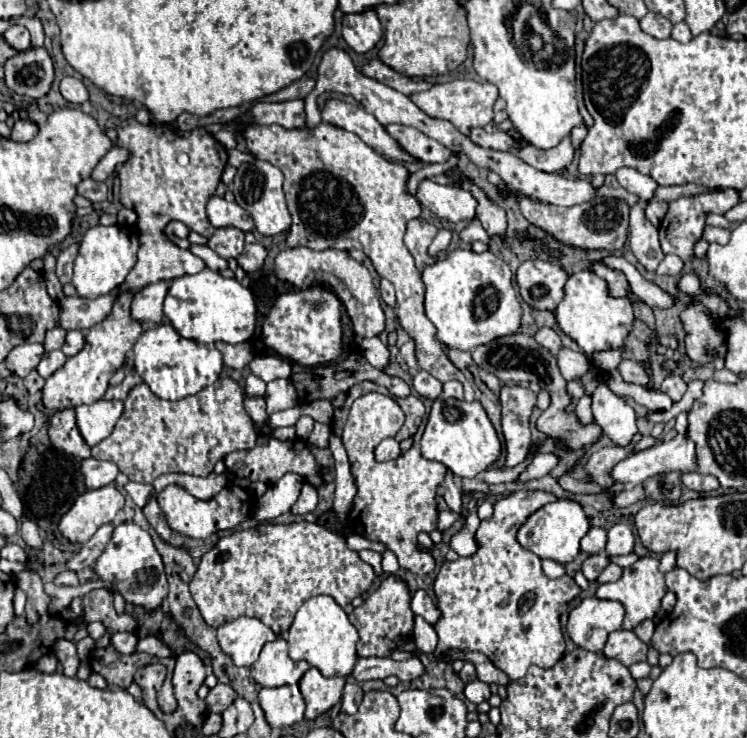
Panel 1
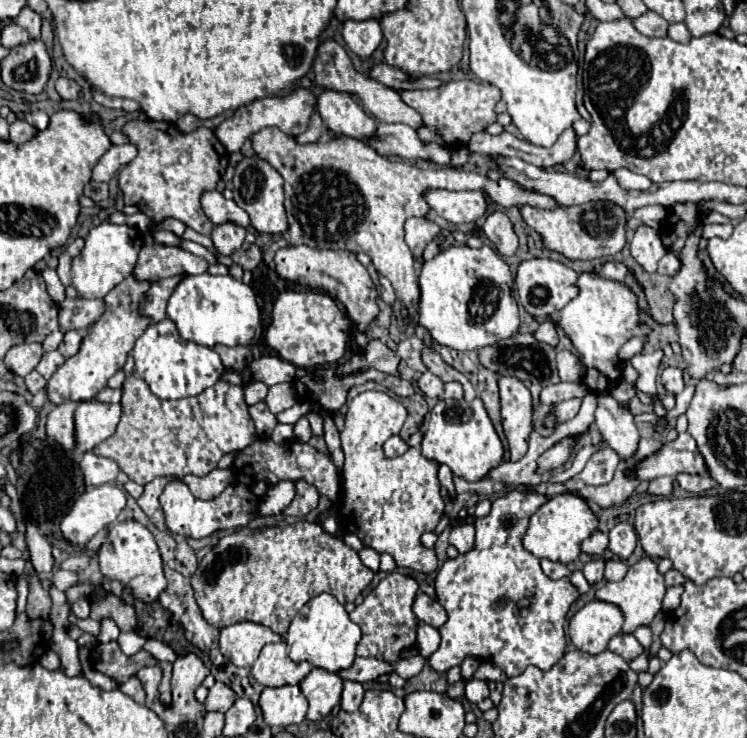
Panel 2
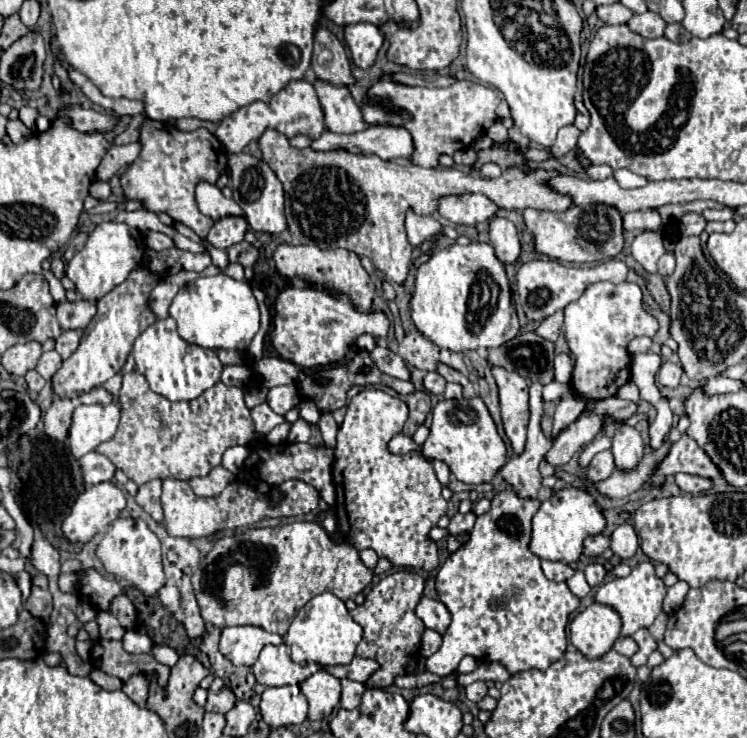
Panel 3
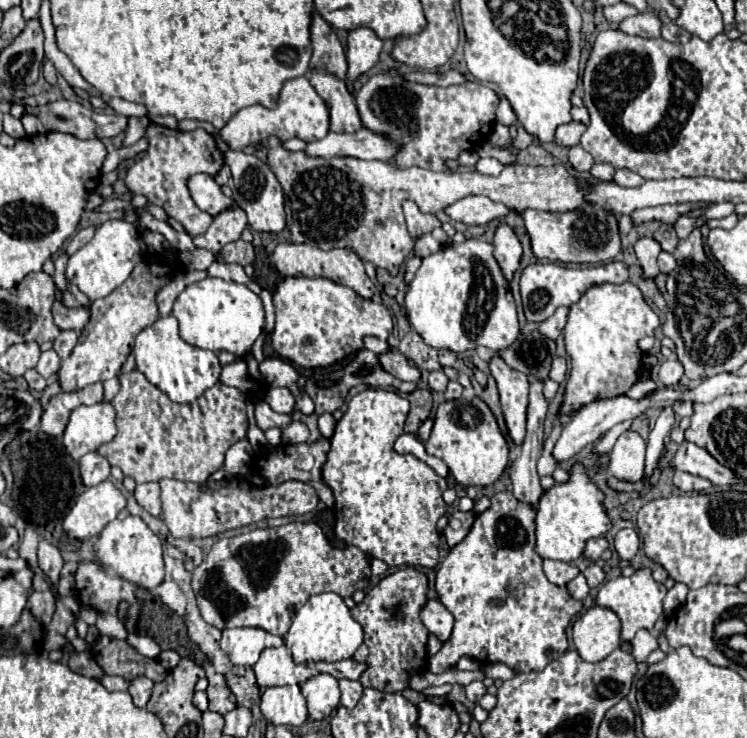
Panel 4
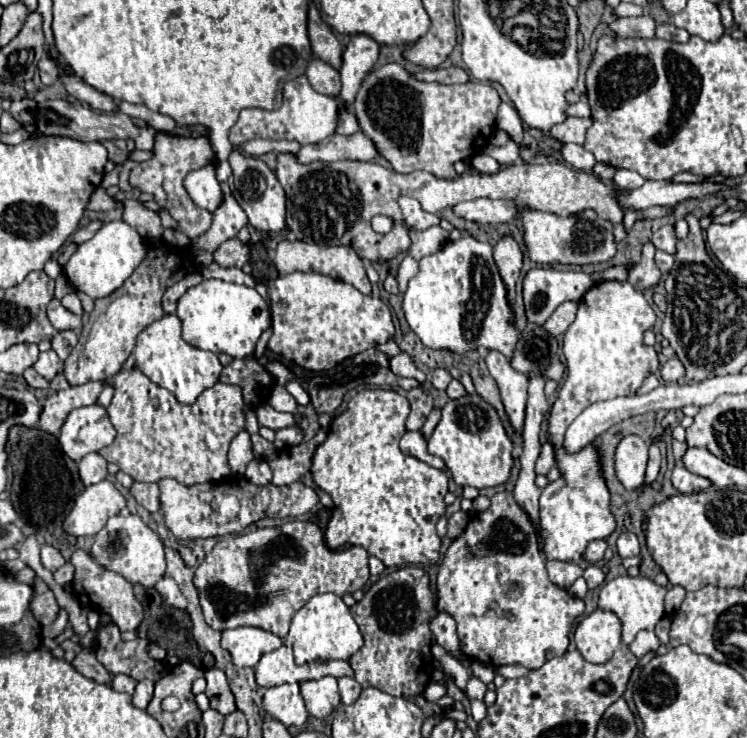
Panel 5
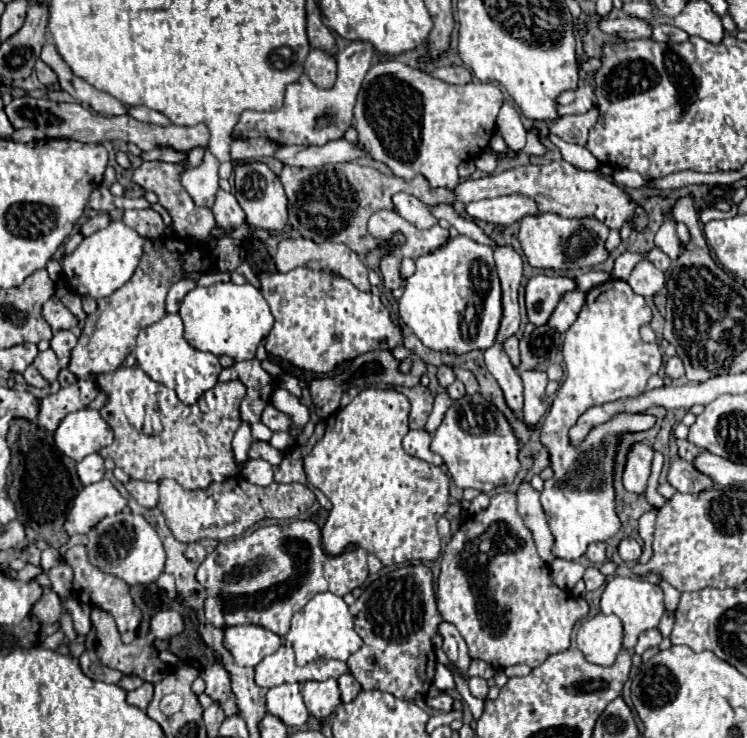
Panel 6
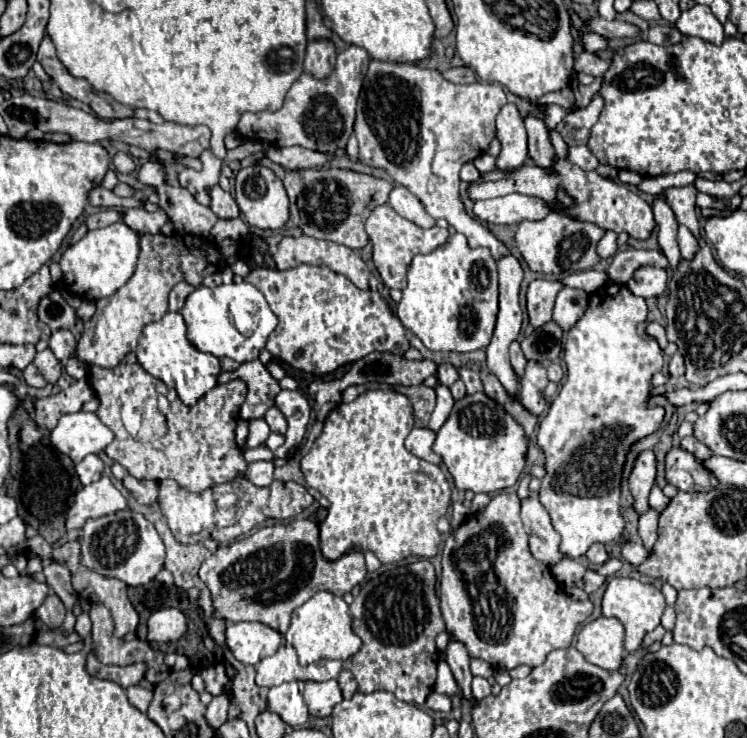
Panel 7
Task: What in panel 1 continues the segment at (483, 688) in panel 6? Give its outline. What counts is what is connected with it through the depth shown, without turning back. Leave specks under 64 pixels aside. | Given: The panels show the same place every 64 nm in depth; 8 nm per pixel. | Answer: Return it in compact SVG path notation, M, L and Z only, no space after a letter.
M474 680L474 682L470 682L470 684L466 686L464 694L466 694L466 698L468 698L470 702L480 704L480 702L484 702L484 700L488 700L488 698L490 698L490 686L488 686L486 682Z

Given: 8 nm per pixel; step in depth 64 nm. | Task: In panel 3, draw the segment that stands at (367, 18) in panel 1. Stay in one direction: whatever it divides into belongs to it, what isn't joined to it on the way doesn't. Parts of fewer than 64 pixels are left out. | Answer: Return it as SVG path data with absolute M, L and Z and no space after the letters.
M358 22L358 24L348 24L344 28L344 40L352 50L354 62L360 68L370 68L384 42L384 36L380 34L378 26L370 22Z

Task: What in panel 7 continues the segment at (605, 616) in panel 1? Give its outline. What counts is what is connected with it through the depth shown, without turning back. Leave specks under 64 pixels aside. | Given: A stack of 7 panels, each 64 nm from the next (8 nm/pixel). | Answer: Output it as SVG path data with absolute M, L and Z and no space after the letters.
M600 616L582 626L576 648L590 664L604 670L618 670L624 658L624 626L618 618Z

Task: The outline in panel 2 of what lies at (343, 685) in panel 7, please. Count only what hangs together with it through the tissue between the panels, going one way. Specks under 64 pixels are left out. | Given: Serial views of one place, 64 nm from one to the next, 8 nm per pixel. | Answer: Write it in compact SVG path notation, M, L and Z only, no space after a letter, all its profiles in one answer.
M344 680L344 692L342 692L342 710L346 712L356 712L362 704L364 698L364 688L360 682L352 682L352 680Z

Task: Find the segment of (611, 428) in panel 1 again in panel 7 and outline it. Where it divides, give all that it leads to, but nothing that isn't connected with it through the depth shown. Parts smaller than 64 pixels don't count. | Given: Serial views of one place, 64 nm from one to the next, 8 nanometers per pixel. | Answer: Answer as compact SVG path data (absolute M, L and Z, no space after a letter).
M644 450L638 454L636 462L634 462L634 468L630 472L630 478L628 478L628 488L634 496L634 508L636 512L644 512L648 510L648 494L650 494L650 488L654 484L654 478L656 478L656 458L654 458L654 452L652 450Z

